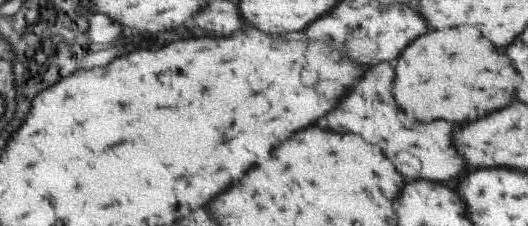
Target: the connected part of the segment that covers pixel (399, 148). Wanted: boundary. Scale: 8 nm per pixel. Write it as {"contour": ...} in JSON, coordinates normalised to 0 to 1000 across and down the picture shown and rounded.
{"contour":[[[720,279],[686,332],[678,376],[644,447],[640,482],[617,509],[614,544],[629,580],[663,580],[689,606],[701,633],[727,650],[727,686],[746,721],[746,739],[769,792],[814,792],[814,801],[845,801],[886,757],[883,712],[860,659],[860,580],[867,571],[856,535],[818,535],[792,544],[773,527],[773,509],[754,473],[746,420],[739,412],[739,376],[746,358],[746,296],[739,279]]]}

